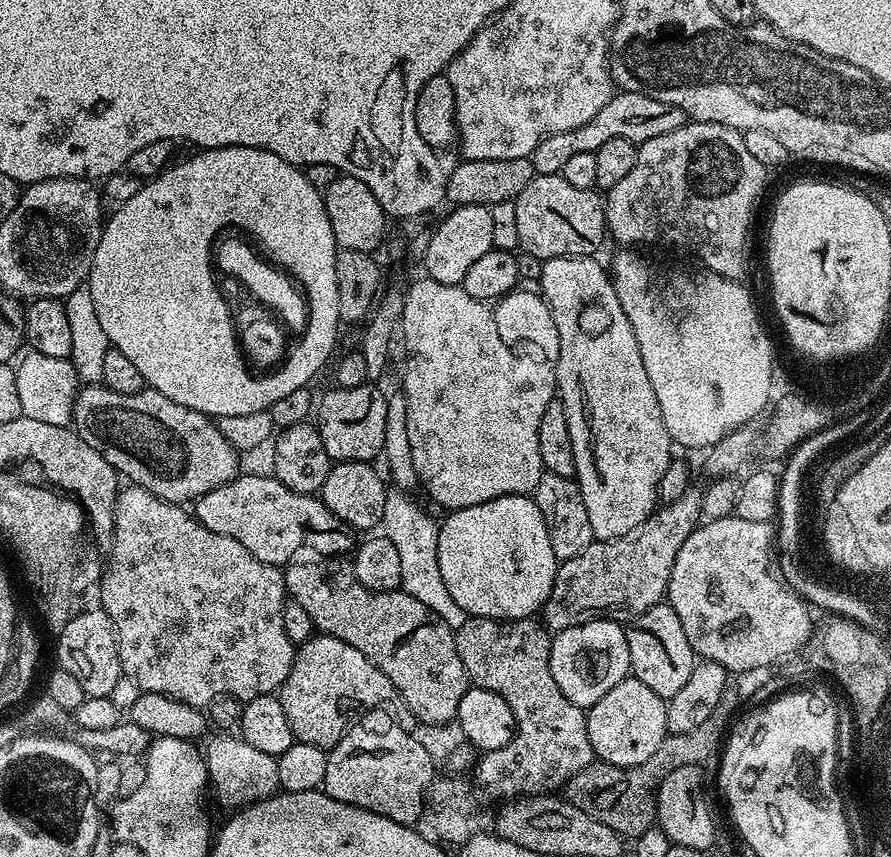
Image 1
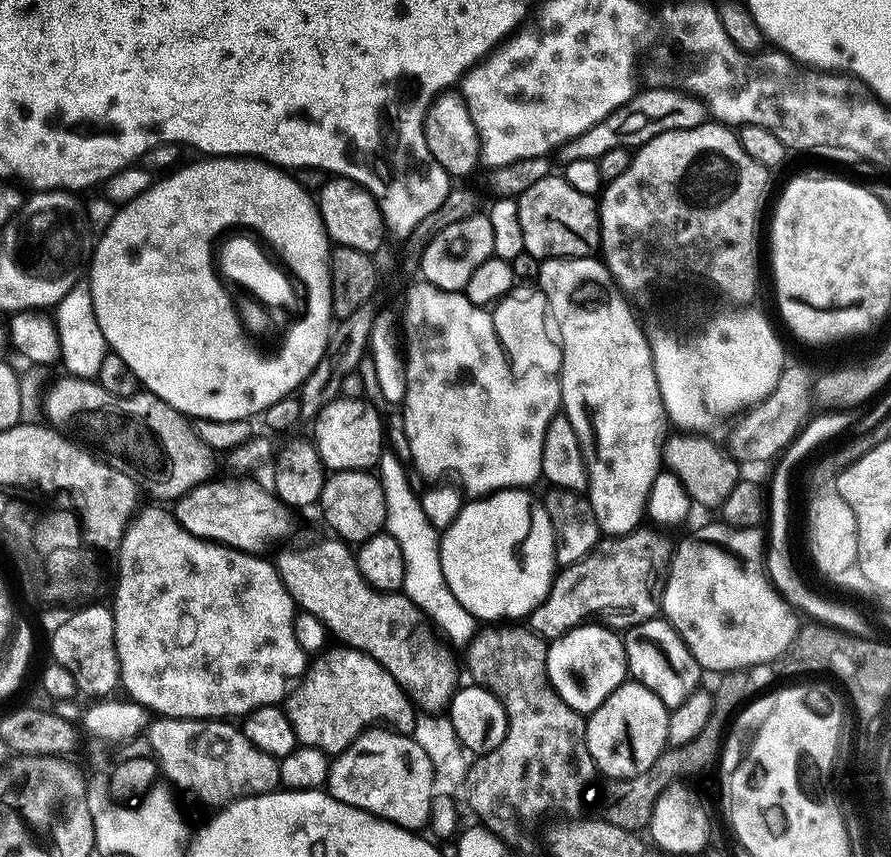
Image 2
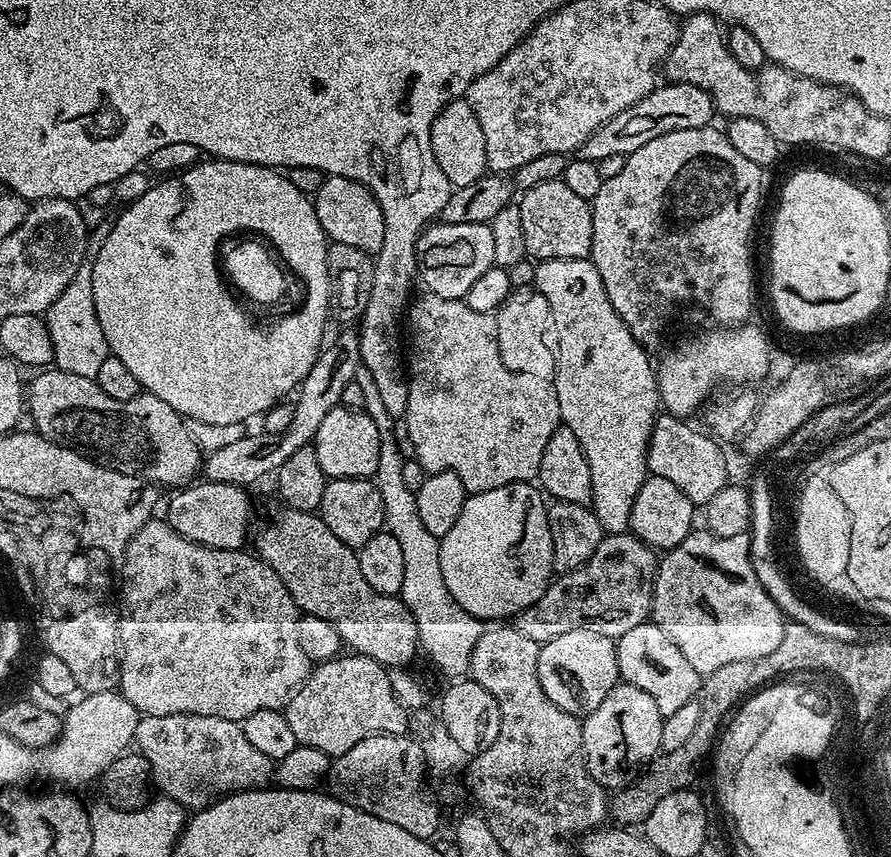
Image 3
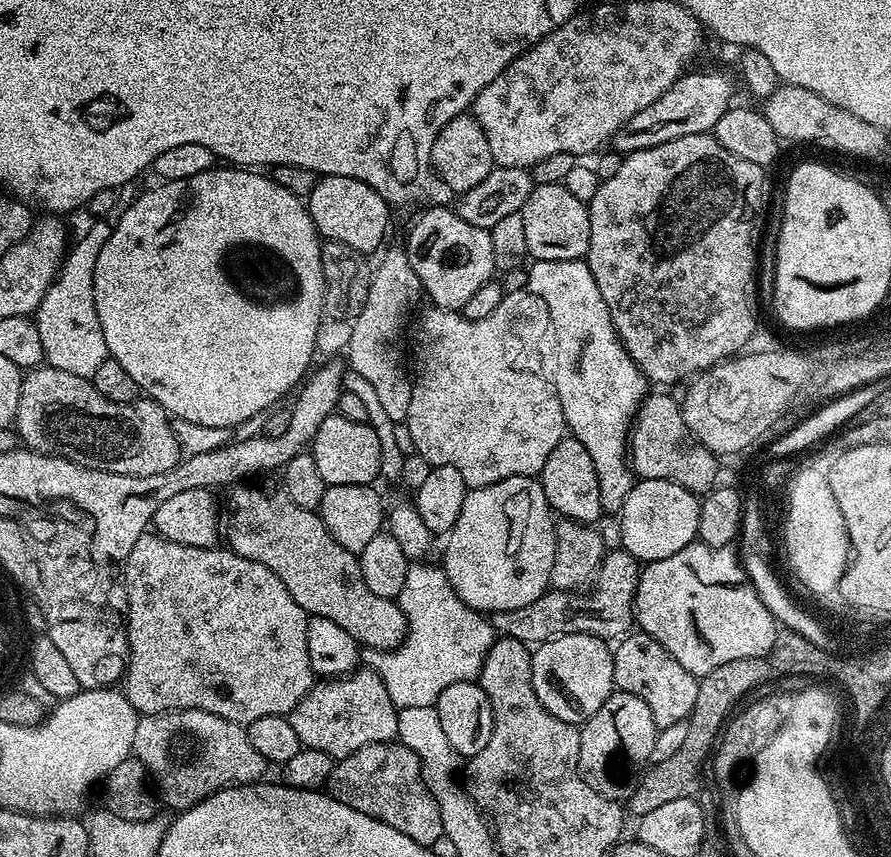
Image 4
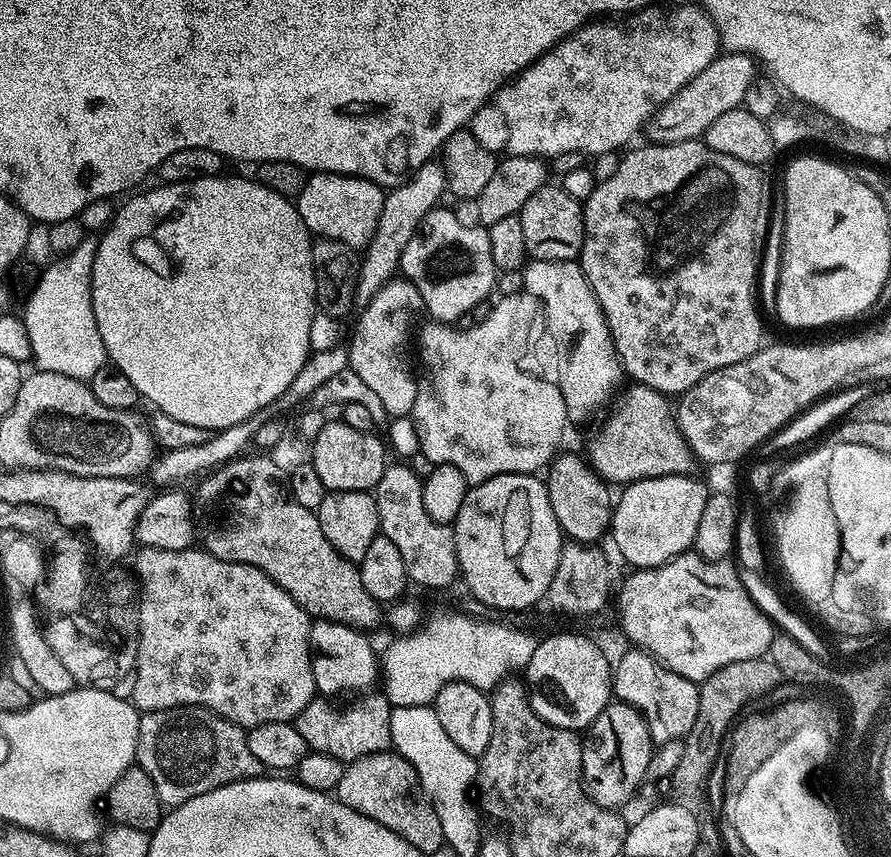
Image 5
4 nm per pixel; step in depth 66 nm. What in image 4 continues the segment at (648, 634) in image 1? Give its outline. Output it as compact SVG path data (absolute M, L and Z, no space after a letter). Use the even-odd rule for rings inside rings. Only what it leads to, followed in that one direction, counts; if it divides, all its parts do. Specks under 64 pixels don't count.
M636 630L624 636L621 646L612 653L612 665L615 687L642 698L650 706L650 714L654 714L657 729L685 723L691 716L694 702L698 702L698 677L678 666L675 658L645 632Z

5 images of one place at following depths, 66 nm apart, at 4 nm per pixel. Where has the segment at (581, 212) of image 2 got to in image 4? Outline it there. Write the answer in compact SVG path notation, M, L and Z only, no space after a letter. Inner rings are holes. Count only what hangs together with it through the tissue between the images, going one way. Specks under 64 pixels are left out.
M538 184L533 187L530 198L526 198L524 208L519 212L526 229L528 256L538 260L584 260L590 246L590 214L587 204L578 202L563 184Z

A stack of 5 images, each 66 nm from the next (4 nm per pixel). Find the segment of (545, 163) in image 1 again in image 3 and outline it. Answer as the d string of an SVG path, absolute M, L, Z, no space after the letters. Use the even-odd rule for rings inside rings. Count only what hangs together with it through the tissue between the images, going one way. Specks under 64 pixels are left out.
M665 83L663 86L657 86L653 92L646 94L634 106L614 114L578 150L578 156L581 160L600 161L602 158L610 158L610 154L622 154L627 157L628 153L646 146L654 138L658 138L667 132L674 130L694 130L695 128L707 128L713 123L714 105L712 95L706 90L702 90L693 84L674 84Z

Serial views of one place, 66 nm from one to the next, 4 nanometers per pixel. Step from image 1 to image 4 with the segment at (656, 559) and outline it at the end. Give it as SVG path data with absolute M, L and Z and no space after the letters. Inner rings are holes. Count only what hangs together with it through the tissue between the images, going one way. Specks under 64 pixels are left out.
M620 548L612 552L610 550L601 559L592 586L594 591L588 596L580 594L573 597L569 591L549 590L528 606L510 611L491 612L488 619L499 635L512 637L529 646L539 646L553 640L554 637L572 633L590 633L600 639L624 637L634 624L639 573L639 563L632 555Z

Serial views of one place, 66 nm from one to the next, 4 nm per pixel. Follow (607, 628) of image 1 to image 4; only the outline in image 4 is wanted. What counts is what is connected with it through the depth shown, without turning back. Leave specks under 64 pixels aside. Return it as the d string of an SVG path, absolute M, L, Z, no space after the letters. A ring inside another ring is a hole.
M590 633L566 634L539 645L532 652L532 685L538 702L542 702L542 706L554 714L554 718L583 725L614 691L612 653L607 639Z

